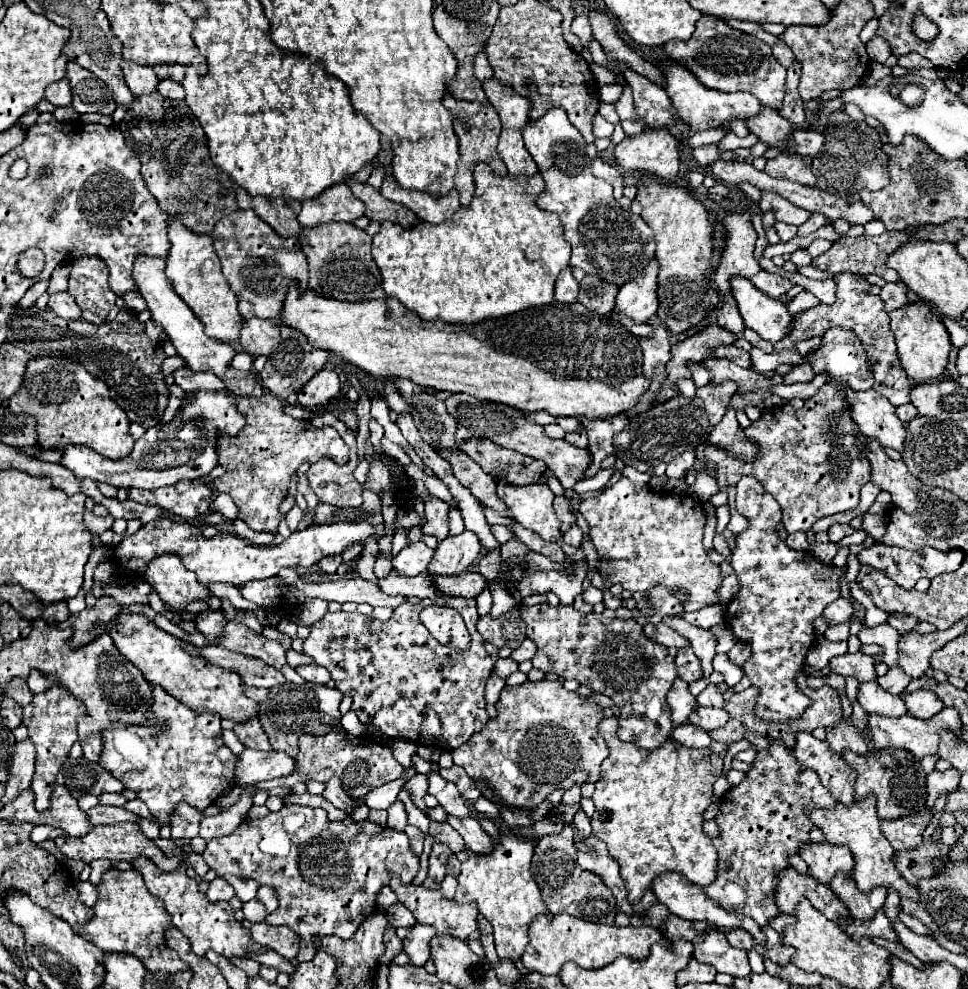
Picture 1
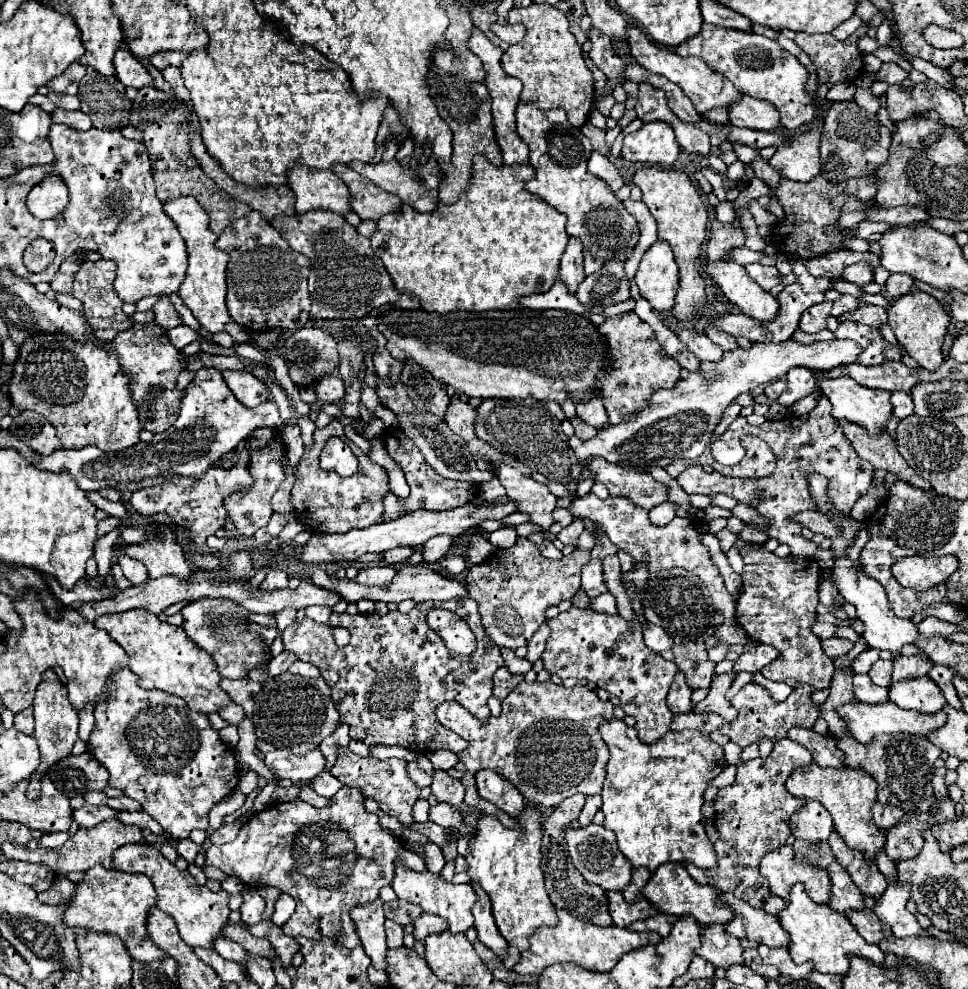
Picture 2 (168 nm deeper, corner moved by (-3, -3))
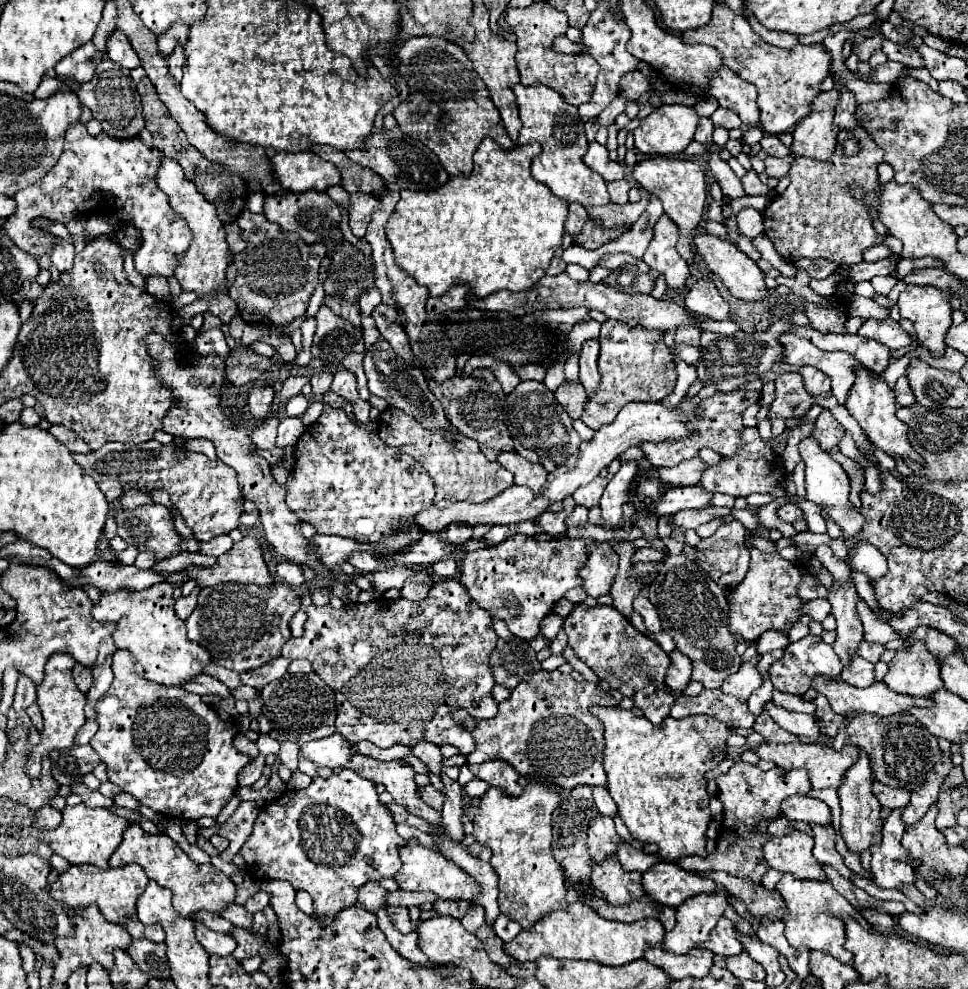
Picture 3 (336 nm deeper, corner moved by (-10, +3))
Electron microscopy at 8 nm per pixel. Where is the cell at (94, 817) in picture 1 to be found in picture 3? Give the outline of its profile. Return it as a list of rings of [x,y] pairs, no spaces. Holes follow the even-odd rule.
[[[75,784],[71,786],[71,792],[79,794],[83,798],[83,804],[85,806],[91,806],[91,808],[111,808],[113,806],[113,798],[105,798],[101,792],[93,792],[89,790],[85,784]]]

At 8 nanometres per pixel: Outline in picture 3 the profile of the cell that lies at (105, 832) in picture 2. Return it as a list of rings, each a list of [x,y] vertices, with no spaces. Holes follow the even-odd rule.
[[[85,804],[79,806],[65,806],[63,820],[55,830],[39,830],[39,838],[45,840],[51,850],[63,856],[69,864],[95,864],[99,868],[109,868],[109,856],[115,852],[119,842],[123,840],[123,830],[129,822],[107,808],[87,808]]]

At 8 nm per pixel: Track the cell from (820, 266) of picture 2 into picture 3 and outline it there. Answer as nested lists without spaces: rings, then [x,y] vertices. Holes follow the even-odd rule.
[[[799,260],[799,262],[795,262],[795,266],[805,270],[811,278],[817,278],[817,280],[827,278],[837,268],[837,264],[829,262],[829,260]]]

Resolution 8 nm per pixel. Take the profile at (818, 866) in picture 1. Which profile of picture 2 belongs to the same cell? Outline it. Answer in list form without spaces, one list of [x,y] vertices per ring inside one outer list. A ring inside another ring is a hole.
[[[808,800],[806,806],[796,812],[790,818],[790,828],[792,828],[792,836],[818,844],[820,840],[828,840],[828,836],[834,832],[834,824],[828,812],[824,812],[820,802]]]

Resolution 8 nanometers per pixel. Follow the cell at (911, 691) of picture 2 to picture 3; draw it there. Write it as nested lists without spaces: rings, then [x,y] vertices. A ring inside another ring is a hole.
[[[913,640],[911,646],[901,646],[895,650],[895,658],[889,662],[885,684],[893,692],[923,698],[929,698],[935,690],[943,688],[939,664],[921,640]]]

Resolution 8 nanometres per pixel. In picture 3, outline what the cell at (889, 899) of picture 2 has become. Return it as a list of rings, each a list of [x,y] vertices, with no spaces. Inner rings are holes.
[[[891,810],[883,822],[879,846],[871,846],[871,870],[875,874],[875,884],[881,888],[899,888],[899,884],[913,884],[913,868],[907,862],[899,862],[901,856],[907,856],[907,850],[901,846],[903,832],[907,824],[901,820],[903,810]]]

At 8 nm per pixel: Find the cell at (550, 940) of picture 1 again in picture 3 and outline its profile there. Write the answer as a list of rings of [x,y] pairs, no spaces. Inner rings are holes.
[[[571,902],[565,910],[547,914],[543,920],[535,922],[531,930],[523,930],[515,940],[505,944],[505,954],[515,958],[517,962],[535,962],[539,956],[549,954],[567,960],[593,960],[605,966],[625,966],[633,960],[643,958],[647,946],[661,944],[663,936],[665,928],[655,918],[625,924],[601,918],[583,902]]]

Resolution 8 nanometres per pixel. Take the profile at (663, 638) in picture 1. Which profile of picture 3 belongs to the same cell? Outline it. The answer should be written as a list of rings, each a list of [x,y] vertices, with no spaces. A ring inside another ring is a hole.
[[[645,596],[635,598],[633,610],[643,618],[643,622],[645,622],[645,626],[647,626],[647,632],[655,634],[655,632],[661,632],[661,630],[663,630],[663,628],[661,628],[661,622],[659,622],[659,616],[657,616],[657,610],[655,610],[653,604],[649,602],[649,598],[645,598]]]

